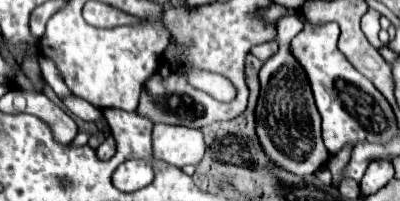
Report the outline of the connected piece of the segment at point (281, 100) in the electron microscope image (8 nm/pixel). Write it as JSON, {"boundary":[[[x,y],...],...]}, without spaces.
{"boundary":[[[284,17],[277,25],[276,39],[279,43],[278,53],[268,59],[264,63],[264,67],[260,69],[260,83],[262,83],[262,91],[260,91],[260,99],[258,99],[258,107],[256,107],[256,133],[258,139],[266,151],[266,155],[280,167],[284,167],[290,173],[296,175],[308,175],[314,173],[316,169],[320,169],[322,165],[326,165],[330,153],[326,151],[324,143],[322,143],[322,135],[320,135],[320,113],[314,105],[314,97],[306,79],[304,69],[298,65],[298,61],[292,57],[292,53],[288,51],[288,43],[303,29],[303,23],[300,23],[296,17]]]}

